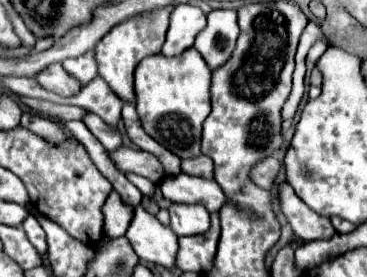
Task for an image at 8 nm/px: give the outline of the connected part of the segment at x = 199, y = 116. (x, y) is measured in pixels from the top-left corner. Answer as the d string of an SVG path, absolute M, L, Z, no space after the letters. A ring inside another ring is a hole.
M194 47L186 49L180 57L164 57L162 53L144 57L134 73L134 95L142 127L152 139L176 153L180 159L200 155L202 123L210 113L210 69L208 65L204 65L204 59L200 57L200 53L196 53Z

